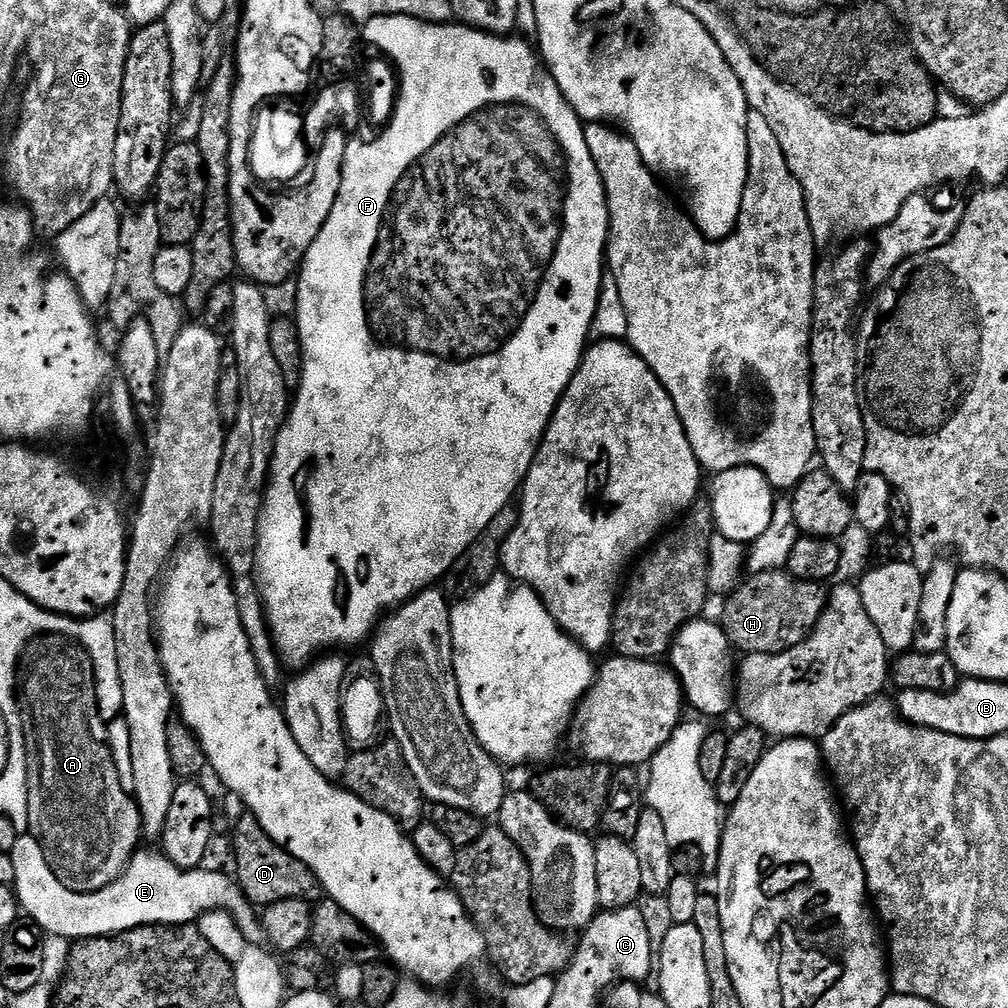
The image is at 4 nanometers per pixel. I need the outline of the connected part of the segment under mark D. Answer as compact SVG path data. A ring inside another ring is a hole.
M244 814L236 824L236 833L232 836L232 848L236 851L236 873L234 879L240 885L241 892L253 906L276 904L280 900L311 897L318 885L307 868L298 866L296 861L278 846L262 830L255 816Z

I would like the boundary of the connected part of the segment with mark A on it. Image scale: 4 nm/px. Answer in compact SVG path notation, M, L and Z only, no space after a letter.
M41 634L29 644L24 645L24 654L18 665L18 672L23 677L18 684L18 703L24 731L24 745L28 751L28 832L42 846L44 857L48 859L49 866L62 882L62 886L75 892L97 892L110 886L123 874L124 867L132 861L132 857L138 851L136 843L142 840L142 829L140 811L129 789L120 779L115 758L112 756L112 748L108 744L106 722L100 717L100 709L96 703L96 675L92 669L92 660L88 657L88 651L81 648L79 644L59 634Z

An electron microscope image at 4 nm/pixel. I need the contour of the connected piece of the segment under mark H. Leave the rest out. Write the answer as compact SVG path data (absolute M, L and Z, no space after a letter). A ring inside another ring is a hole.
M784 570L749 575L747 579L723 601L722 627L733 649L740 654L773 656L807 640L824 612L825 589L794 578Z

